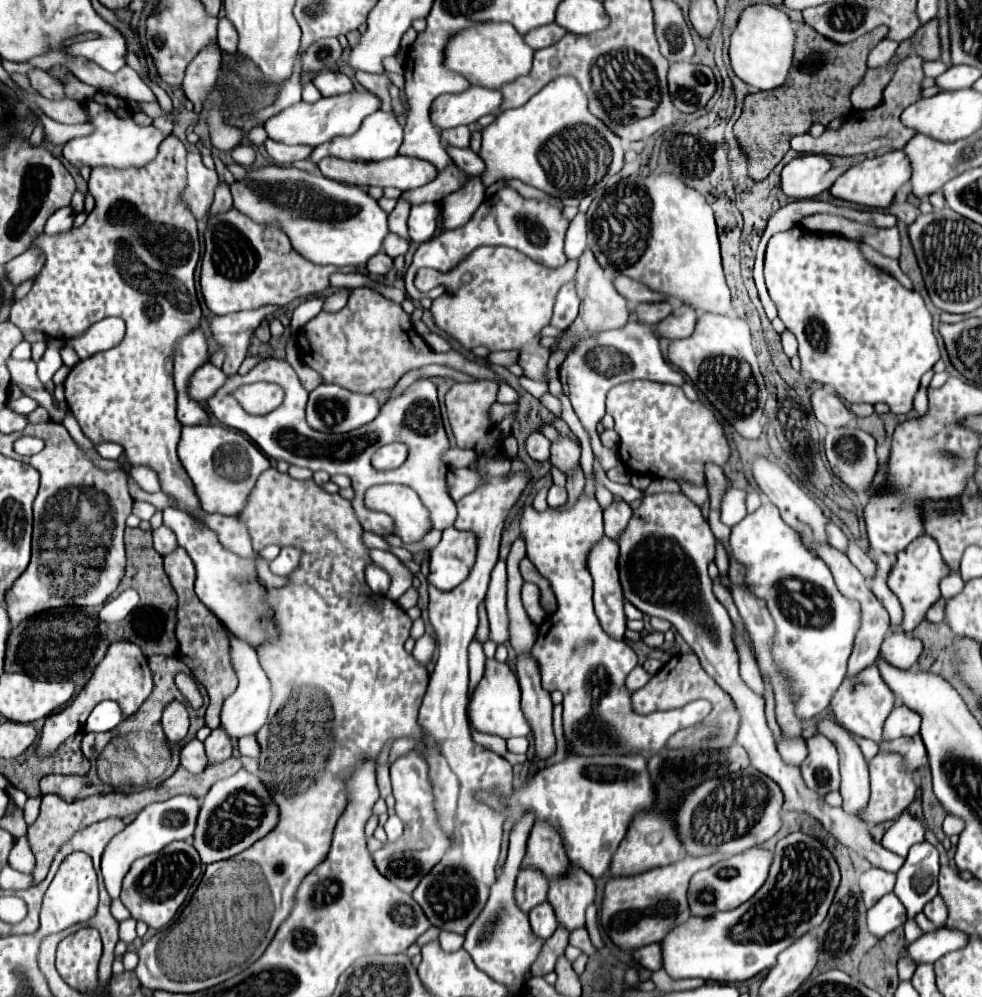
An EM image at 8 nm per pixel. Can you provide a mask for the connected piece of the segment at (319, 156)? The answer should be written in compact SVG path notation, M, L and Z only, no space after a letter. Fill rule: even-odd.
M379 110L377 114L371 114L369 118L363 120L361 128L349 136L349 138L333 138L331 142L325 142L317 148L313 148L309 160L313 164L319 164L323 158L327 156L337 156L337 158L343 158L343 160L385 160L385 158L393 158L399 154L399 148L401 148L401 142L403 142L403 126L399 124L397 116L393 112L383 112Z

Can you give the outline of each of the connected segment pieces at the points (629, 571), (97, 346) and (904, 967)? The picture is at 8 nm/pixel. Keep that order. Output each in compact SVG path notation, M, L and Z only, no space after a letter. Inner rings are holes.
M659 492L645 496L641 504L633 510L629 526L619 538L619 580L623 586L623 596L635 608L647 616L657 616L675 626L691 650L699 656L703 670L719 682L719 686L733 698L741 724L737 732L737 744L741 744L749 758L751 766L767 774L779 784L785 796L785 810L803 810L817 818L827 832L831 832L841 844L855 850L859 856L867 858L871 866L897 872L903 864L903 858L885 850L881 844L873 842L869 836L867 822L845 814L841 808L825 804L825 800L809 790L801 778L797 766L783 762L777 752L775 736L767 726L765 718L765 700L755 694L739 676L739 656L731 640L731 618L721 602L713 594L713 582L707 574L707 564L715 556L715 536L703 518L699 506L691 502L683 492Z
M103 318L89 326L81 336L65 340L79 358L89 358L97 352L109 350L121 342L121 318Z
M902 957L898 960L897 963L898 963L897 970L899 980L900 981L911 980L917 967L916 964L913 964L914 962L912 961L912 959L909 957Z

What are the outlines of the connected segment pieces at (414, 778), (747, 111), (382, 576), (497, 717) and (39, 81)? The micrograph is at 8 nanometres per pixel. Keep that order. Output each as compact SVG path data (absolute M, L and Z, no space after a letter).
M413 750L407 756L397 758L391 764L391 784L393 784L393 796L397 800L395 810L401 814L405 832L397 842L385 844L381 850L373 852L373 862L377 870L389 878L393 884L397 884L403 892L411 894L421 878L445 856L445 850L449 850L449 838L441 826L437 826L437 810L435 810L435 798L433 798L433 786L429 782L429 766L427 762Z
M801 24L797 30L797 46L793 68L783 86L773 92L757 92L745 98L745 108L741 118L735 122L735 136L743 144L749 156L749 176L753 180L763 180L769 172L783 160L789 150L789 140L797 134L809 132L813 122L823 122L825 126L851 112L851 90L861 82L867 72L867 54L887 38L887 26L879 26L873 32L857 38L849 44L835 44L833 40L817 34L811 26Z
M371 562L369 568L365 568L365 580L367 580L369 588L371 588L375 594L387 594L389 584L391 584L389 574L387 574L381 566L377 566L377 564L373 564L373 562Z
M487 660L485 664L485 676L477 684L471 704L469 704L469 720L471 726L479 732L495 734L501 738L513 738L513 736L529 736L531 726L521 710L521 692L519 692L519 682L517 676L509 670L507 664L501 664L497 660Z
M33 70L29 74L29 80L31 80L31 86L45 98L49 100L65 100L67 94L65 94L65 88L63 84L59 84L55 78L51 78L47 72L43 70Z

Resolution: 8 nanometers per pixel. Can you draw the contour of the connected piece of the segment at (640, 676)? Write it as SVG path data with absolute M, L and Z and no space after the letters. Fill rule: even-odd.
M637 666L637 668L627 676L627 688L635 692L635 690L643 688L651 678L653 678L653 676L651 676L649 672L645 672L645 670L643 670L643 666Z

